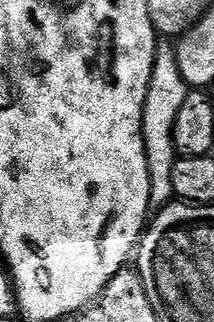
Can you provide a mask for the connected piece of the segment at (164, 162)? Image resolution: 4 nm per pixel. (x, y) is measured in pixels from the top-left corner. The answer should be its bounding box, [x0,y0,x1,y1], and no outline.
[144,52,190,207]

